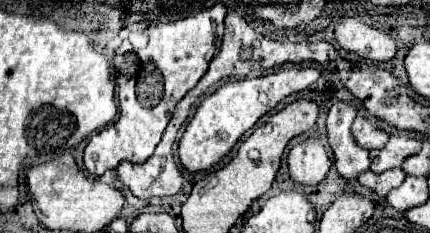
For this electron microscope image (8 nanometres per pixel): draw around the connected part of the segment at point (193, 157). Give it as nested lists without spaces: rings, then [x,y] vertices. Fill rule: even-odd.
[[[285,65],[273,73],[261,77],[235,79],[221,85],[215,93],[205,97],[197,107],[193,119],[189,121],[181,141],[179,141],[179,159],[189,171],[203,171],[221,161],[233,145],[259,121],[261,115],[271,111],[279,101],[291,93],[299,93],[313,85],[319,79],[321,71],[315,67]]]

